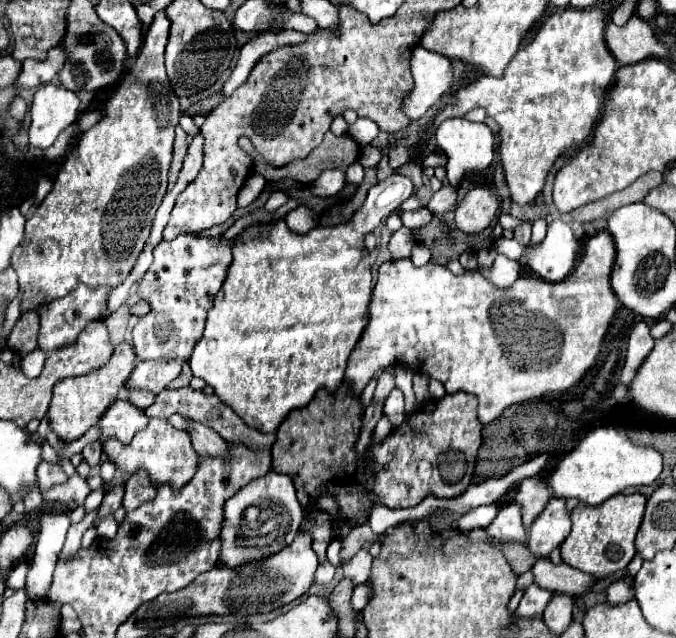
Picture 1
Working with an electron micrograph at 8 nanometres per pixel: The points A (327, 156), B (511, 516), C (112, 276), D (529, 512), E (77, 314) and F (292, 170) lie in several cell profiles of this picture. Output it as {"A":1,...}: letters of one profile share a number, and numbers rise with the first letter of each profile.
{"A":1,"B":2,"C":3,"D":4,"E":5,"F":1}

